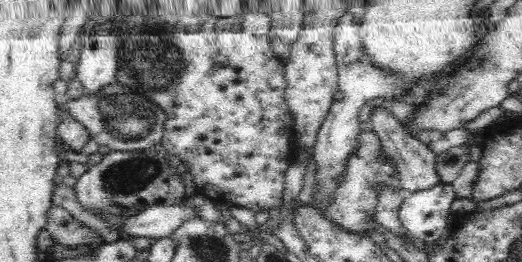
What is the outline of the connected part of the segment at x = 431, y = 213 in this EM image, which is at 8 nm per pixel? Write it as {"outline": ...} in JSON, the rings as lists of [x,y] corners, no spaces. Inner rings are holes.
{"outline":[[[439,182],[429,189],[406,194],[397,217],[411,235],[425,244],[434,243],[447,231],[453,213],[451,204],[456,199],[452,184]]]}

